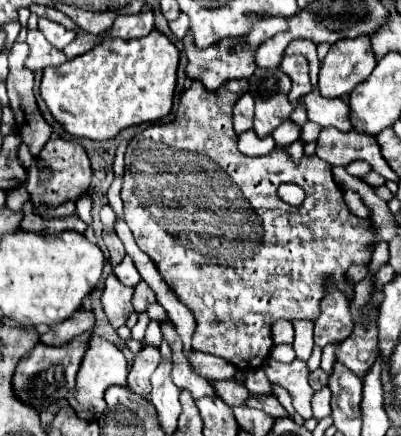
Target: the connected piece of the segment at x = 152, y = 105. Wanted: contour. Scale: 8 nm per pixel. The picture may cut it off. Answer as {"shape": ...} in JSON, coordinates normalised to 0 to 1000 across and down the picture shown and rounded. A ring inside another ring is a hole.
{"shape":[[[384,67],[359,89],[254,94],[229,117],[185,131],[160,149],[110,158],[110,177],[100,190],[100,222],[110,227],[130,268],[175,310],[200,319],[229,319],[229,323],[269,323],[284,319],[314,291],[379,282],[424,259],[434,200],[439,200],[439,158],[444,158],[444,112],[419,94],[419,85],[409,85],[399,71]]]}

